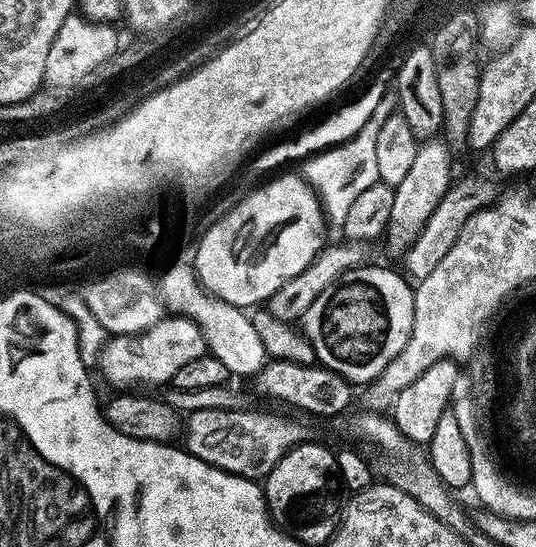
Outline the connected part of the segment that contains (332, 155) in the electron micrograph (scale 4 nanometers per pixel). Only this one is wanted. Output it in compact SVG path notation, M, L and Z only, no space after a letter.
M385 98L378 110L374 110L370 122L366 122L366 126L362 126L362 130L358 130L354 138L350 138L345 144L337 144L334 148L325 148L323 152L317 152L315 156L303 161L302 175L316 189L329 221L343 221L354 198L358 198L358 194L378 183L378 134L393 112L393 101L391 104L391 99Z

